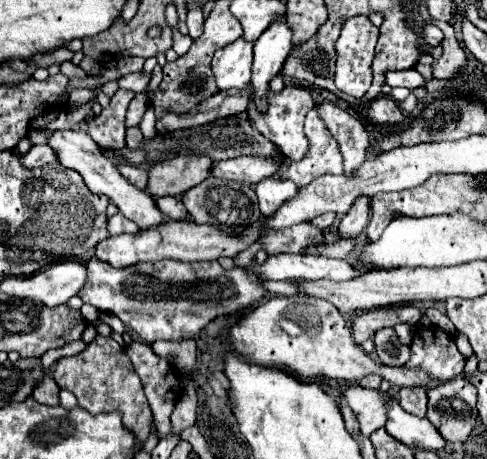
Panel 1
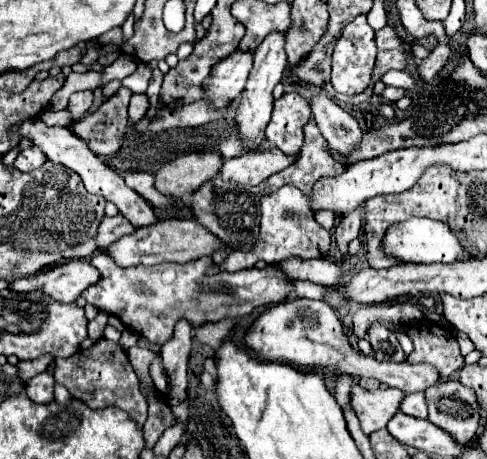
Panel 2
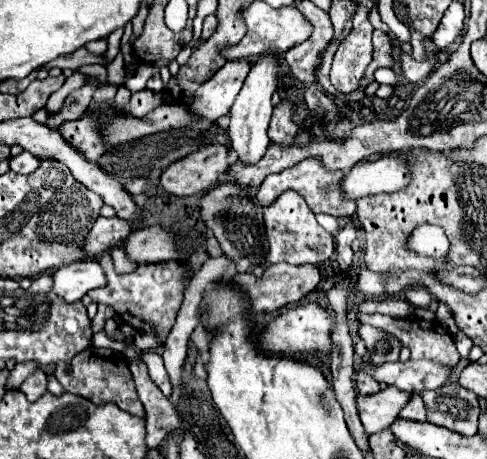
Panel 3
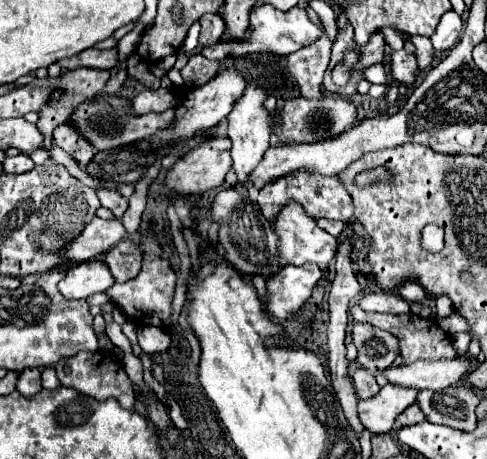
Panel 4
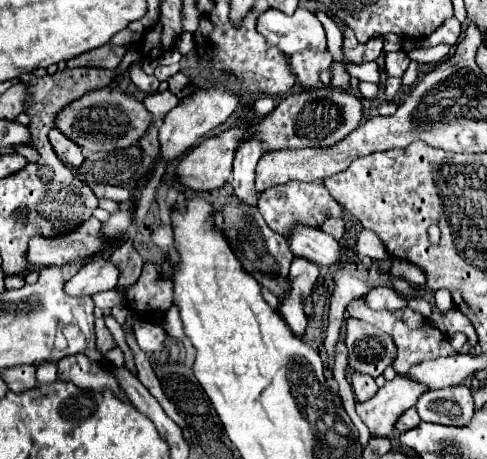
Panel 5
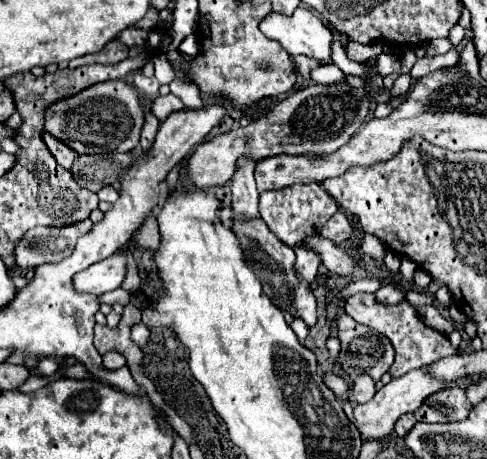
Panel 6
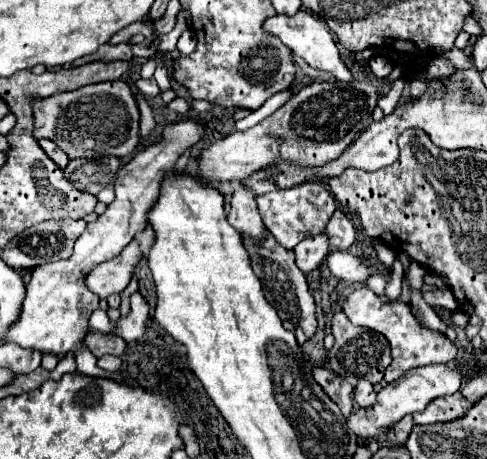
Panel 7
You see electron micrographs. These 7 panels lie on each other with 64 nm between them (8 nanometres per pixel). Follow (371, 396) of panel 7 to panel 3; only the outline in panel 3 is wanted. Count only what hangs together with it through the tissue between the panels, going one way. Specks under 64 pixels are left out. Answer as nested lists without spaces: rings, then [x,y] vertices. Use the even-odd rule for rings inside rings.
[[[358,372],[356,374],[356,388],[358,388],[360,394],[366,394],[366,396],[368,394],[376,394],[380,390],[378,382],[372,380],[372,376],[368,376],[366,372]]]

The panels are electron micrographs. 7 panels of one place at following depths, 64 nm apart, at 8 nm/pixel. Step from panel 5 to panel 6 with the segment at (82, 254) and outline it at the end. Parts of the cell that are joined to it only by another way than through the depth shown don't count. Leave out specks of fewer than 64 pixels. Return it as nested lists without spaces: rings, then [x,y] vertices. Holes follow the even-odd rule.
[[[82,220],[64,228],[32,228],[14,248],[14,260],[18,268],[34,270],[46,262],[60,262],[68,258],[76,246],[76,240],[90,232],[92,222]]]

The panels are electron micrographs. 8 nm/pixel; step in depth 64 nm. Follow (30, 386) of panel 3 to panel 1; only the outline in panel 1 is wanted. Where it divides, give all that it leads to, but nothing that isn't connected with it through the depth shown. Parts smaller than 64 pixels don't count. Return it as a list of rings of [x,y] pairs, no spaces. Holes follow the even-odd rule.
[[[44,374],[44,380],[40,380],[40,384],[36,384],[36,388],[32,390],[32,398],[34,398],[36,402],[40,402],[40,404],[56,406],[56,404],[60,404],[58,392],[60,392],[60,388],[58,388],[58,384],[54,382],[54,378],[48,376],[48,374]]]

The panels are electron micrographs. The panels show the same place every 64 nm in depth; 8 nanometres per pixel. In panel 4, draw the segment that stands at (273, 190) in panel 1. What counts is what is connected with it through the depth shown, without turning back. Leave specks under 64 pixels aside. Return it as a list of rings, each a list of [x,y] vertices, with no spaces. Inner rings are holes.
[[[290,202],[284,206],[284,210],[278,214],[276,224],[274,224],[274,232],[280,236],[280,244],[278,244],[278,252],[280,252],[280,260],[286,264],[306,264],[306,262],[314,262],[320,268],[326,268],[330,264],[330,260],[336,254],[338,242],[334,236],[330,236],[328,232],[320,230],[316,220],[312,220],[304,208],[296,202]]]

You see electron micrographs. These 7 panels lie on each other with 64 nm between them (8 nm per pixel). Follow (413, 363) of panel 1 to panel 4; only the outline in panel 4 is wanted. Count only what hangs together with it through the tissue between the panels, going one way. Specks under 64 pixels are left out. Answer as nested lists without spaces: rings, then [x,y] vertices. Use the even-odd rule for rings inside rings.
[[[358,304],[350,308],[352,320],[354,322],[370,322],[376,328],[382,328],[390,334],[394,334],[400,342],[400,356],[402,356],[402,364],[412,364],[420,358],[426,360],[440,360],[440,358],[456,358],[456,350],[450,342],[450,336],[436,324],[434,318],[420,318],[412,312],[406,314],[378,314],[378,312],[366,312],[362,310]]]

